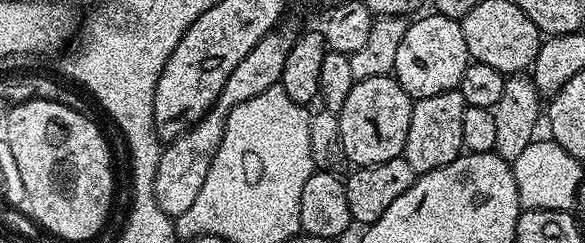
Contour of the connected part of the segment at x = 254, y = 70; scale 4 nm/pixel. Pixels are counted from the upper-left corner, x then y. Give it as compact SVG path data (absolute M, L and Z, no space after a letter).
M283 28L265 34L262 42L258 42L258 46L254 46L254 50L250 50L250 54L246 54L246 58L242 58L238 66L234 66L234 74L226 78L226 86L222 86L222 94L218 94L216 105L194 127L171 141L165 147L168 149L160 152L160 161L156 164L154 178L154 198L167 216L175 218L185 214L201 193L206 174L210 171L210 164L214 161L215 152L222 142L224 123L228 121L228 111L262 94L262 90L279 85L282 66L286 66L286 54L297 38L295 31L291 32L290 29Z

